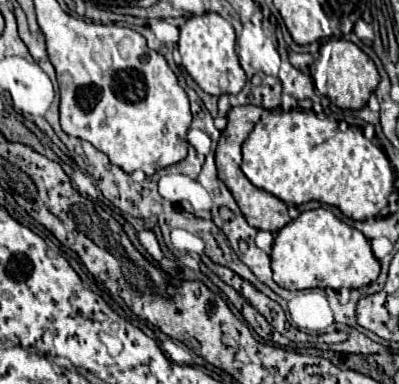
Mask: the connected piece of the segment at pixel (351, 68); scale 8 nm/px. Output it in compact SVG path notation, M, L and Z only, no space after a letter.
M332 37L321 45L310 75L318 93L343 110L361 110L363 106L367 106L371 92L379 84L379 72L373 60L359 46L344 38Z

